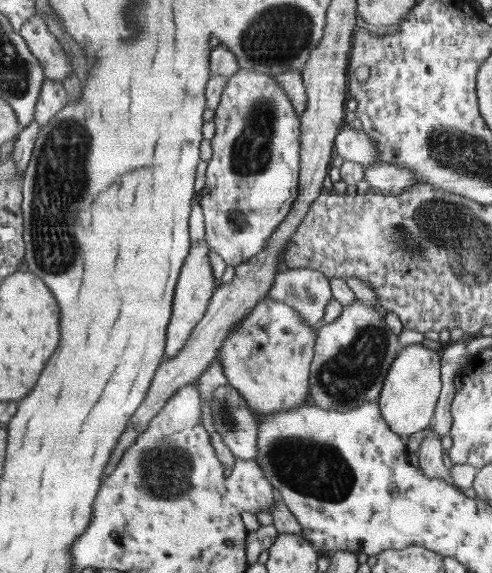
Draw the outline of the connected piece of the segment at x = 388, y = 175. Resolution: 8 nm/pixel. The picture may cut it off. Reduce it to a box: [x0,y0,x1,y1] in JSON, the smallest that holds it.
[365,163,421,196]

